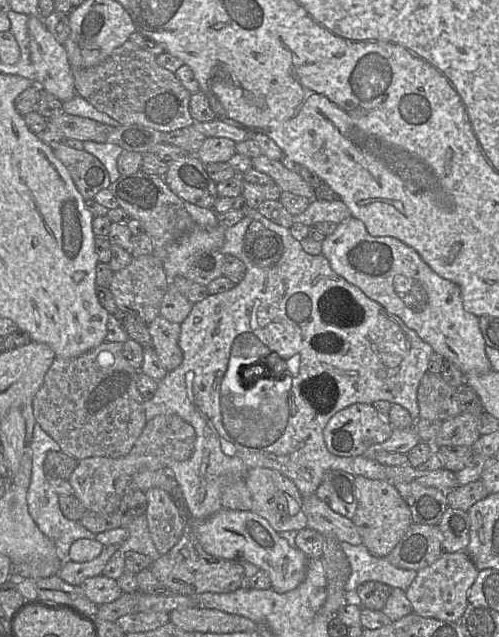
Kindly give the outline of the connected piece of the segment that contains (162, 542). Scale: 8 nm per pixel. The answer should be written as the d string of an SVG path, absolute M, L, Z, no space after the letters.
M161 488L145 492L147 507L145 516L150 536L157 552L164 555L180 540L185 531L185 517L171 498Z

